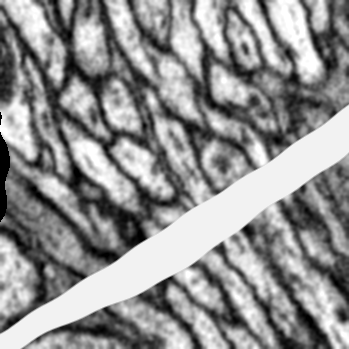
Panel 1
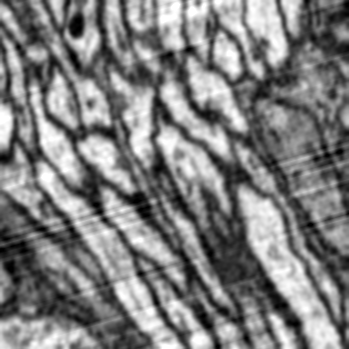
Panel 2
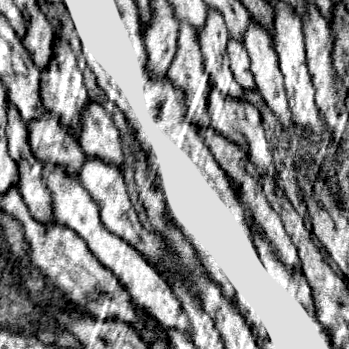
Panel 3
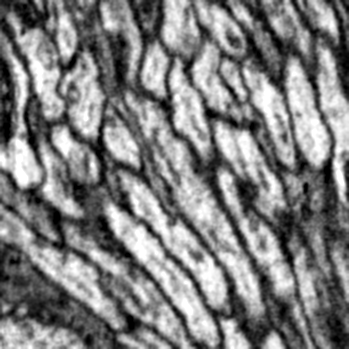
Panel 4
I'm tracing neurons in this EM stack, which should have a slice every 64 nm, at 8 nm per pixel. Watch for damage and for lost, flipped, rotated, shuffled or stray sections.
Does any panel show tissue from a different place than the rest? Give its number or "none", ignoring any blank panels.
none

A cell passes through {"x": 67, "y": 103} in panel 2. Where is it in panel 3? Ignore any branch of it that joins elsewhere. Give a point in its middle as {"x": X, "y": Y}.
{"x": 48, "y": 136}

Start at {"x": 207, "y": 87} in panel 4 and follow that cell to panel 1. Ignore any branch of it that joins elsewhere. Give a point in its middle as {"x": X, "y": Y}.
{"x": 209, "y": 4}

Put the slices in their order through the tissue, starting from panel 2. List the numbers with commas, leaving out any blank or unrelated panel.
2, 1, 3, 4

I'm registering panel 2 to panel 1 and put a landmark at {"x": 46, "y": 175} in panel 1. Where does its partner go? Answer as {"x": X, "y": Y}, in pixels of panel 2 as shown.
{"x": 27, "y": 187}

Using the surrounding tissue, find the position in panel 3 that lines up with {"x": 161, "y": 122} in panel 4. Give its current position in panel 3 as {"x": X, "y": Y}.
{"x": 163, "y": 119}

